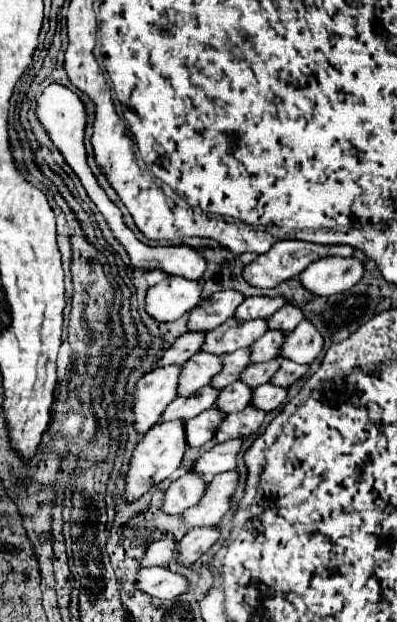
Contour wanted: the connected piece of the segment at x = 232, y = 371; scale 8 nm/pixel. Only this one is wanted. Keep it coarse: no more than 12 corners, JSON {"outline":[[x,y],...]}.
{"outline":[[248,349],[224,355],[222,371],[212,377],[214,389],[238,381],[248,363]]}

